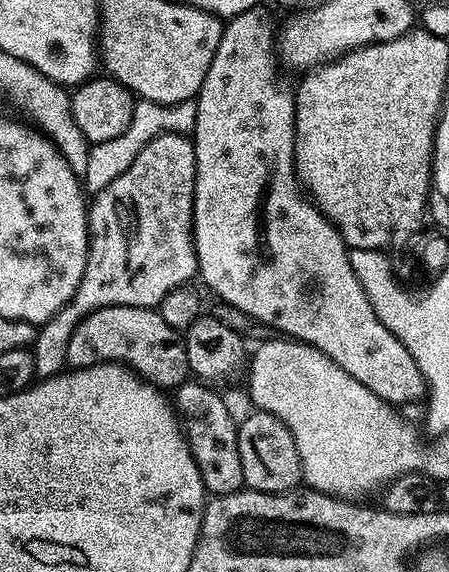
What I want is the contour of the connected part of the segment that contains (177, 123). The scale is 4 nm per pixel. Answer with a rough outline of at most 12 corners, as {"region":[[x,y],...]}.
{"region":[[136,100],[129,127],[97,143],[81,175],[100,193],[157,135],[194,134],[195,101]]}

